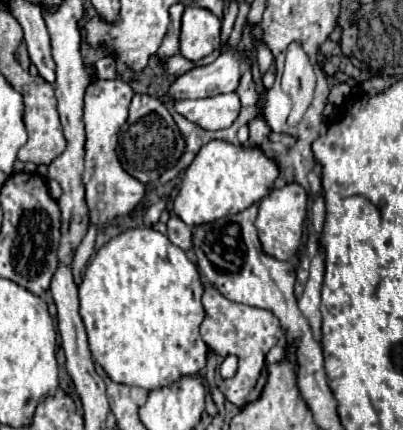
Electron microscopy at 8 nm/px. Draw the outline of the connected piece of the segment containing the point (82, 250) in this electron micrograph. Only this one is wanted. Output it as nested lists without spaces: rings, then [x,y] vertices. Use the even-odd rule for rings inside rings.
[[[90,225],[86,236],[78,246],[72,263],[72,274],[75,284],[78,286],[81,281],[81,271],[88,264],[95,251],[95,242],[98,234],[98,227]]]

